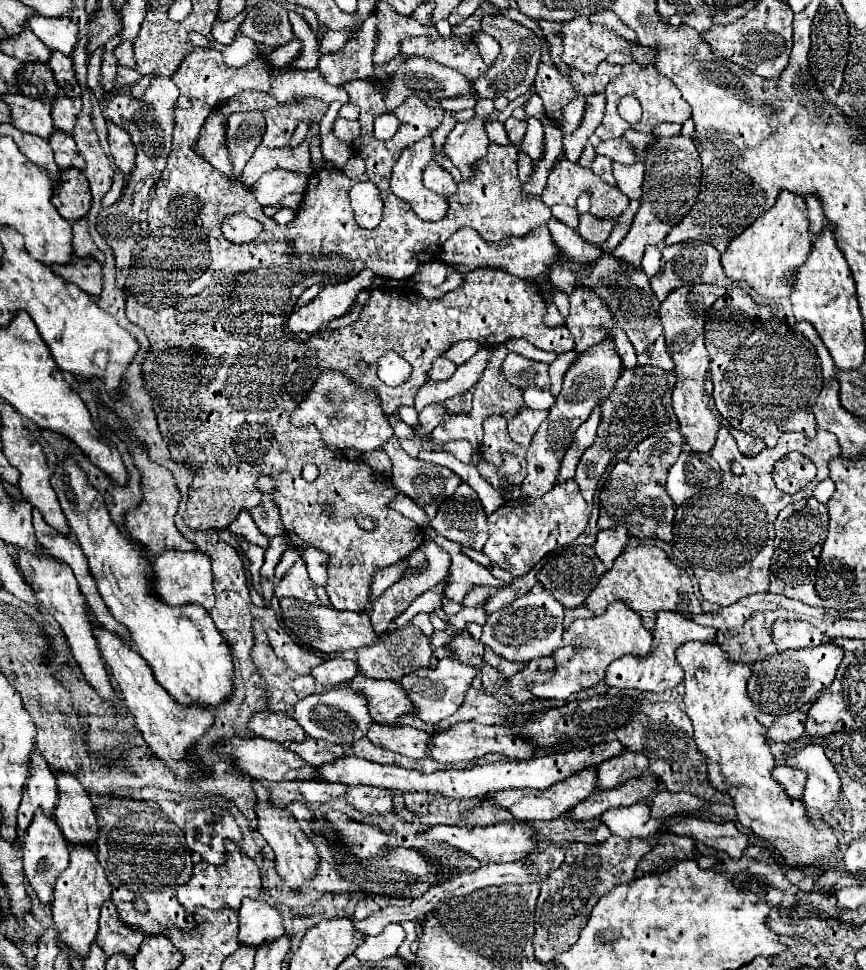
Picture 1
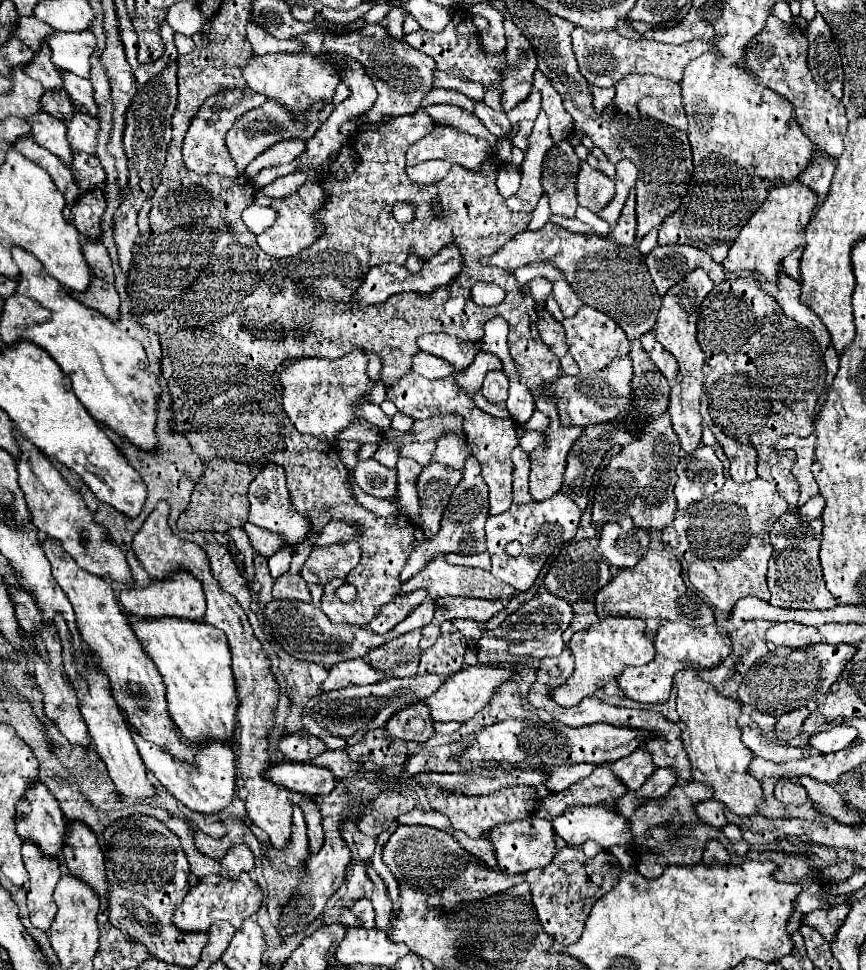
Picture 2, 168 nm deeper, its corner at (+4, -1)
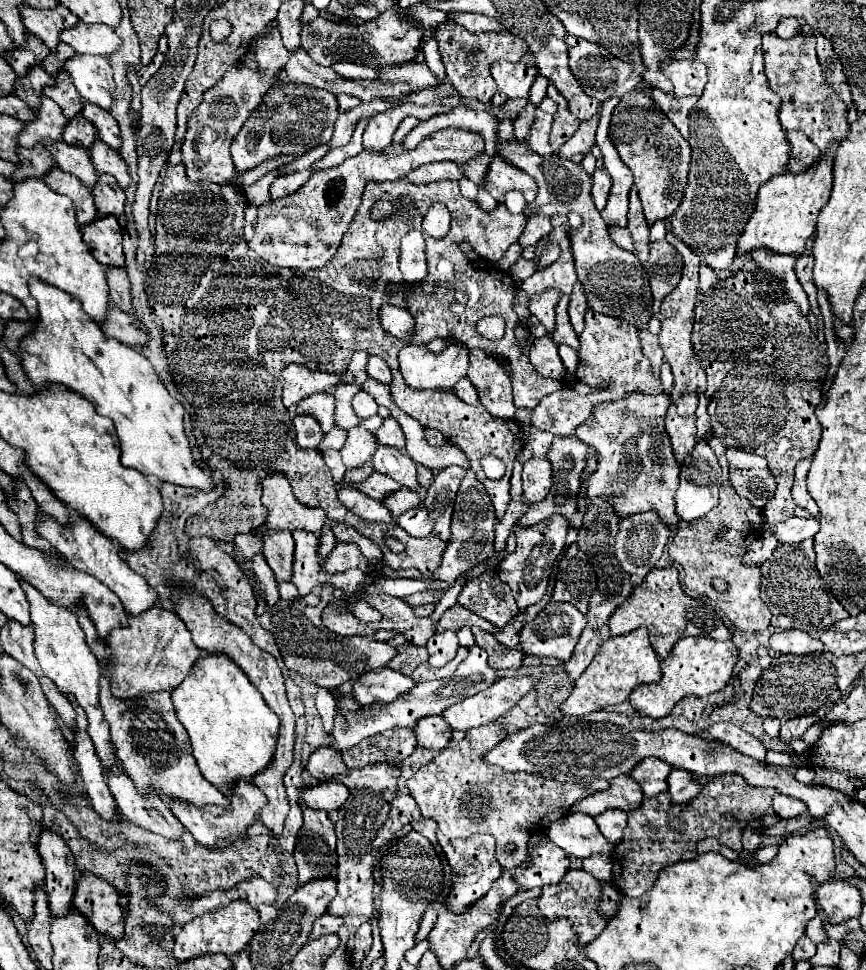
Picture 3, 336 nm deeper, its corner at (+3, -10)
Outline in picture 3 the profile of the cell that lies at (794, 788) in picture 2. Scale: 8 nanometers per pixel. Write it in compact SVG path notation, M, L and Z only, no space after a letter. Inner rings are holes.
M774 794L774 802L772 802L774 814L778 818L796 818L798 814L802 814L806 810L806 804L802 804L802 800L794 800L790 796L782 796L782 794Z

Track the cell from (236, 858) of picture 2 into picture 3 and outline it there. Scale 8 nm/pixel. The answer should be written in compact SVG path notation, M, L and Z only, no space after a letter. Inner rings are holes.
M256 876L254 880L248 880L246 884L238 884L238 892L240 892L240 898L250 902L250 906L256 910L260 904L274 904L278 896L276 888L266 880L262 880L260 876Z

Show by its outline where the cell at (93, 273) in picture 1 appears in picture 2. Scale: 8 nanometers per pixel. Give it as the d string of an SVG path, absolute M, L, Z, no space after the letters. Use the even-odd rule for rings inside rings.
M99 277L91 279L87 291L69 291L69 293L83 305L101 311L111 321L119 317L119 295L111 283L105 283Z

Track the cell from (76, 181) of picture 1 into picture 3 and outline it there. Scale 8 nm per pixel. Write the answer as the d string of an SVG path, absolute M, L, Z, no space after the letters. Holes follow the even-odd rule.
M100 216L94 224L90 224L90 228L82 228L82 236L100 264L124 268L122 228L118 220Z

